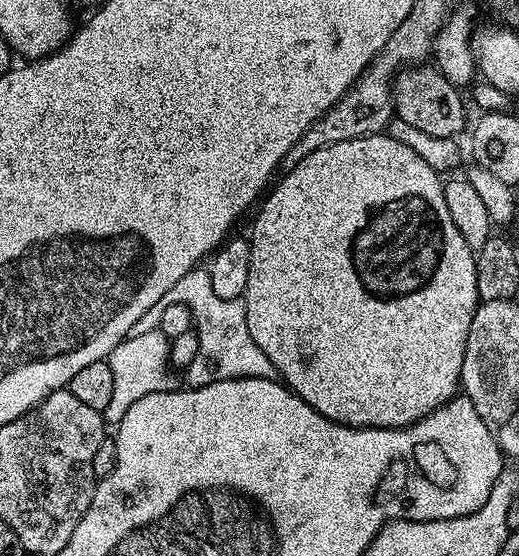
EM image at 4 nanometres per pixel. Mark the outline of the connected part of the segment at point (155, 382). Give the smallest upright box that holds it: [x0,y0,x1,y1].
[103,328,178,426]

